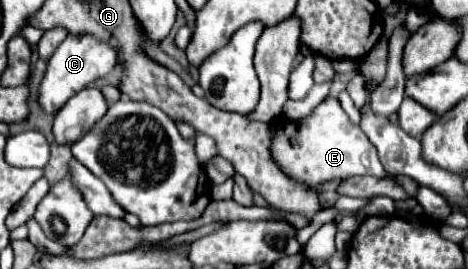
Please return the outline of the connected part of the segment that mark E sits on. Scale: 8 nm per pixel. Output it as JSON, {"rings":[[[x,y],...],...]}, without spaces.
{"rings":[[[326,97],[304,119],[288,121],[286,117],[278,117],[272,121],[272,149],[272,159],[280,165],[282,173],[308,187],[318,187],[328,181],[344,181],[356,175],[388,177],[376,157],[376,147],[368,141],[364,131],[348,119],[334,97]]]}

